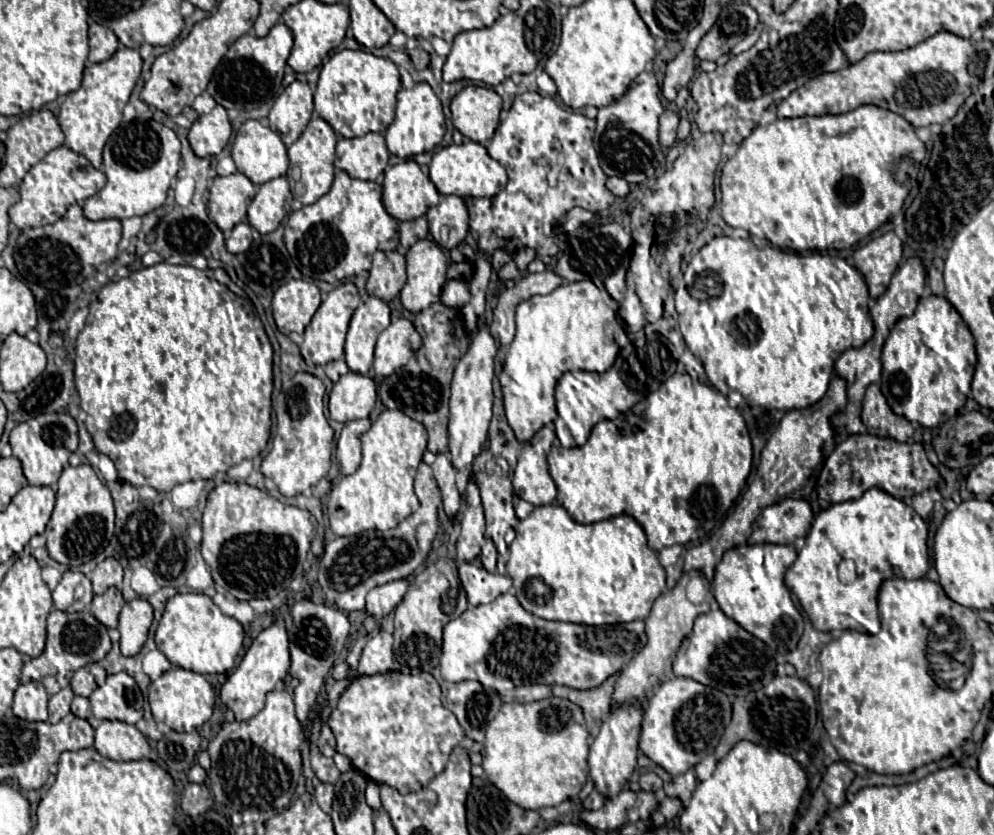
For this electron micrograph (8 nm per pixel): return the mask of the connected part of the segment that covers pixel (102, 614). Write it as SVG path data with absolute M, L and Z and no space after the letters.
M112 588L112 590L106 590L104 594L92 598L90 612L92 612L106 628L116 628L116 626L118 626L118 614L120 614L120 608L122 608L122 606L124 606L122 592L120 592L118 588Z

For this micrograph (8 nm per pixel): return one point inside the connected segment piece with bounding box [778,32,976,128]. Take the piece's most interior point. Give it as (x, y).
(926, 84)

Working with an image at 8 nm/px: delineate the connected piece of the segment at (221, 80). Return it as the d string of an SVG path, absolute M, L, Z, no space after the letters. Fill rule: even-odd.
M278 22L264 38L250 36L250 34L240 36L228 48L226 56L220 60L206 92L216 100L216 104L224 106L226 110L230 110L230 108L254 110L254 108L274 100L278 96L278 90L282 84L284 66L290 56L292 44L294 44L292 32L284 22Z

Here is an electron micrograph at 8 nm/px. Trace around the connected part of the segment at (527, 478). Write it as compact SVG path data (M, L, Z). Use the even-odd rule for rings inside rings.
M548 428L536 432L534 438L530 438L524 444L514 470L514 478L512 478L514 492L522 500L534 506L550 504L556 498L556 484L548 474L548 462L546 462L546 456L552 446L552 438L554 432L550 432Z

